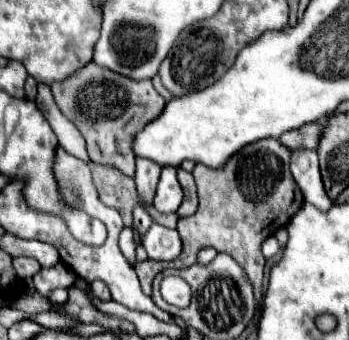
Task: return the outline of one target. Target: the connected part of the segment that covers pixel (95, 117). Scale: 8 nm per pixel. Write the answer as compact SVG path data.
M90 62L64 82L52 82L52 94L62 114L84 134L90 160L98 164L112 164L128 176L134 176L132 138L166 106L166 100L154 90L152 82L136 82Z

